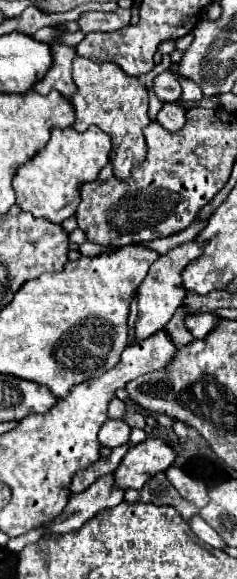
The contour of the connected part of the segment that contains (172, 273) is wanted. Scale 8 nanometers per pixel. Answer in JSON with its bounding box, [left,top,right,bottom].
[136,242,204,340]

